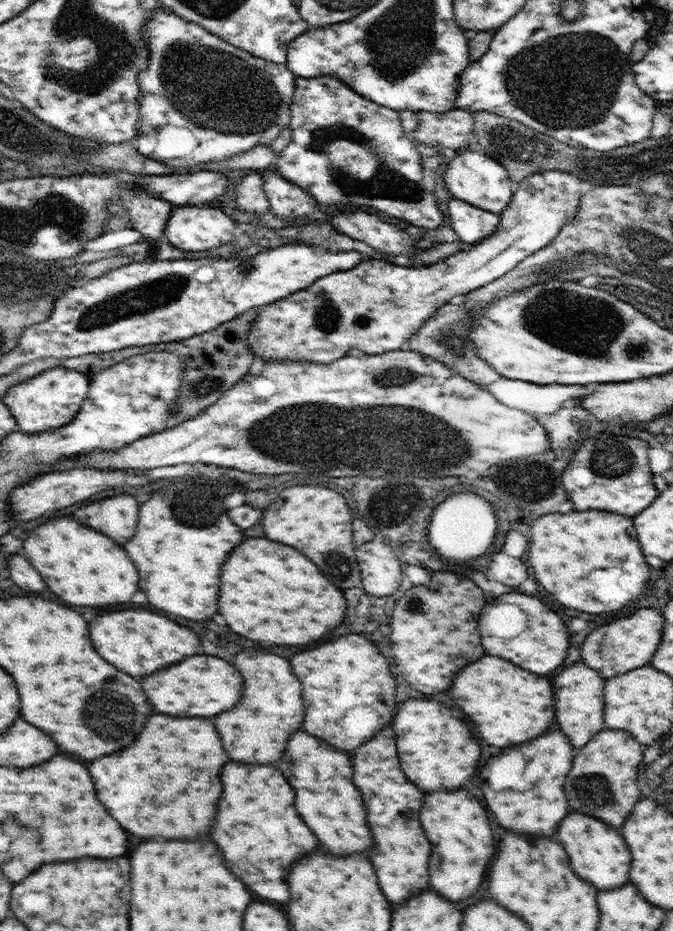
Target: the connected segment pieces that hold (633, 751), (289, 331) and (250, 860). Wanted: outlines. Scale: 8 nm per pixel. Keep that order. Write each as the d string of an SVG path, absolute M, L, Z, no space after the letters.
M601 730L600 734L574 755L572 772L566 778L566 796L572 810L586 812L604 820L606 824L616 828L622 826L624 818L632 812L634 804L640 798L640 790L636 786L636 774L642 762L642 748L628 732L618 730Z
M546 170L546 172L538 173L535 175L528 175L524 180L520 181L520 185L516 192L512 194L511 203L508 208L501 212L500 222L496 232L481 240L476 244L472 244L472 247L468 251L456 251L454 254L447 256L444 260L440 260L429 266L406 266L404 262L390 262L385 259L373 259L368 261L362 260L354 268L344 272L333 272L332 274L322 276L321 279L313 282L309 287L298 290L294 294L288 295L283 299L274 301L273 303L257 307L257 319L253 322L249 334L247 336L247 342L249 348L256 357L261 358L263 361L273 362L273 360L309 360L310 362L317 362L318 364L328 364L342 358L349 352L364 352L366 354L376 355L388 352L390 350L398 350L403 348L403 344L410 340L414 334L416 334L421 326L427 322L427 320L441 307L444 306L453 296L465 295L467 292L476 290L485 284L490 284L493 280L500 278L510 272L521 260L524 260L527 256L530 256L537 250L542 250L545 246L548 246L555 236L560 234L561 228L565 225L567 218L572 220L578 212L581 196L580 196L580 181L581 178L574 173L563 170Z
M228 762L222 768L224 794L218 802L218 818L212 828L212 840L220 846L226 866L254 894L274 902L288 902L286 876L294 860L318 848L316 836L302 822L294 808L294 790L274 766Z

